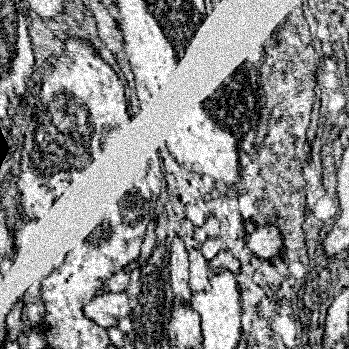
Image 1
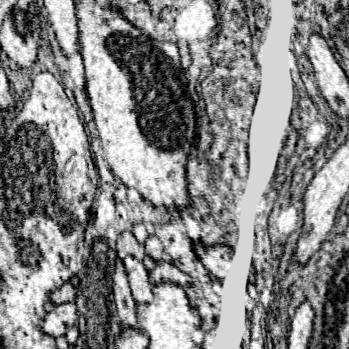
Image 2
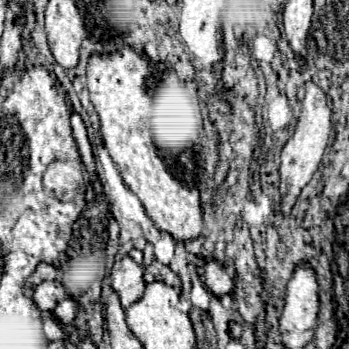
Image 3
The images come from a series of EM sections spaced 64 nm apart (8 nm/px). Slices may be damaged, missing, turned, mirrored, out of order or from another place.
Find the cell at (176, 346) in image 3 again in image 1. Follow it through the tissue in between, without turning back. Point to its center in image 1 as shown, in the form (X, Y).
(221, 308)

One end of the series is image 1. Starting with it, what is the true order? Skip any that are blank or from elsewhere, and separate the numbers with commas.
1, 2, 3

